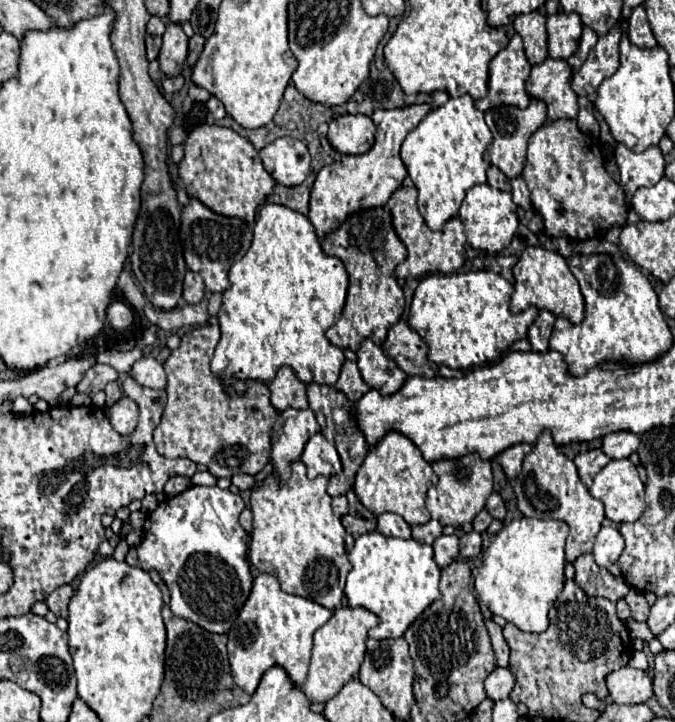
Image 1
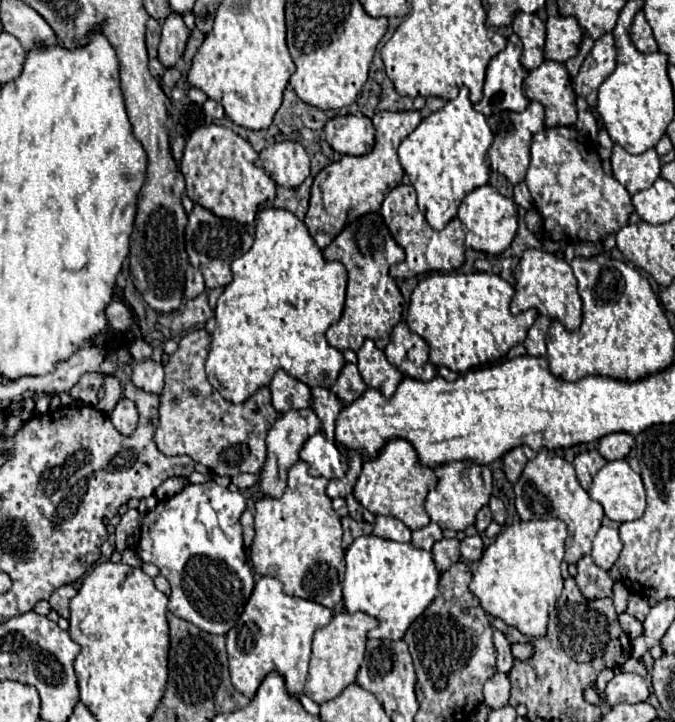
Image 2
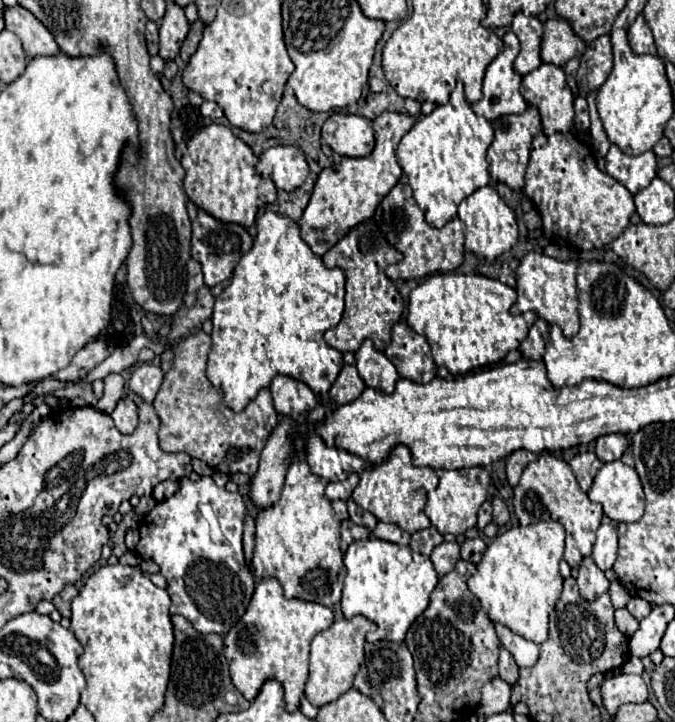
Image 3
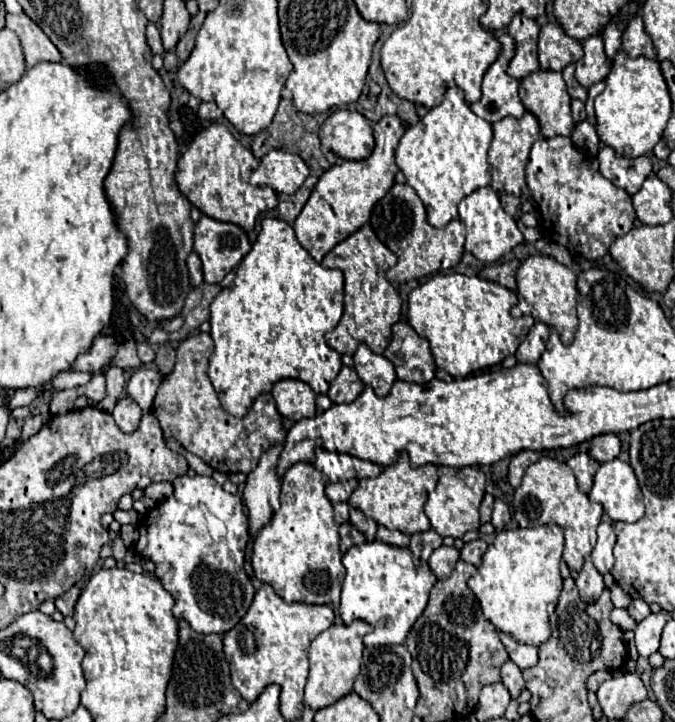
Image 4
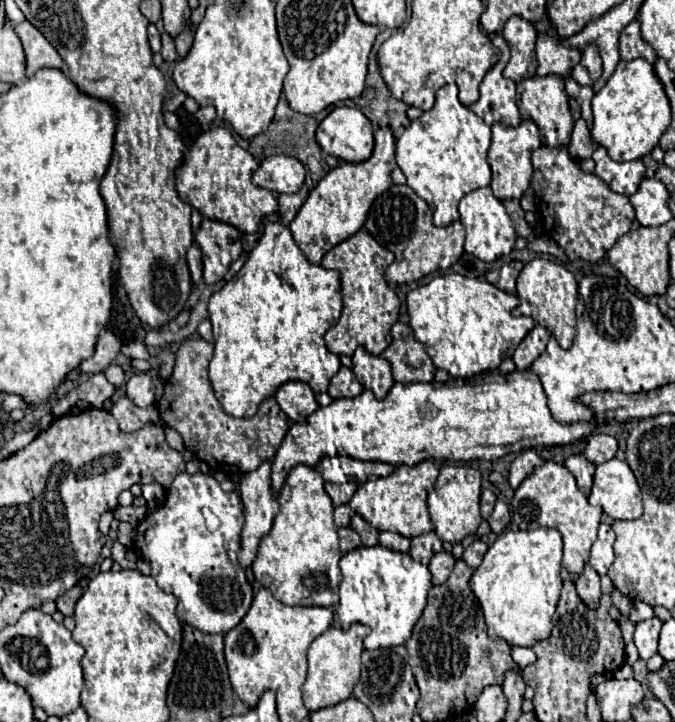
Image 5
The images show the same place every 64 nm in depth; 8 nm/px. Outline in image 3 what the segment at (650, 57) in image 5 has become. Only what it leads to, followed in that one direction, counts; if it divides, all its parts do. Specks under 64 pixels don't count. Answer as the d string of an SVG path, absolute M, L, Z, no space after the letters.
M638 16L628 28L628 44L634 54L656 54L652 32L642 16Z

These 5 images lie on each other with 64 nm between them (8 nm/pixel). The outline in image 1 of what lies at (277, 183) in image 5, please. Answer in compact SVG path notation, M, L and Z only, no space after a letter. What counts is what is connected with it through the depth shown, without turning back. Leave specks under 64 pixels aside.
M280 138L258 152L266 172L282 186L298 186L310 174L310 154L302 140Z

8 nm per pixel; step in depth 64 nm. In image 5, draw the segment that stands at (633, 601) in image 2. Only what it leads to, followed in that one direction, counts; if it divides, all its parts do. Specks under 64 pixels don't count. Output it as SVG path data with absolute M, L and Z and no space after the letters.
M634 602L634 608L630 612L630 620L636 624L636 622L642 622L642 620L648 620L654 616L654 610L652 606L644 604L644 602Z

